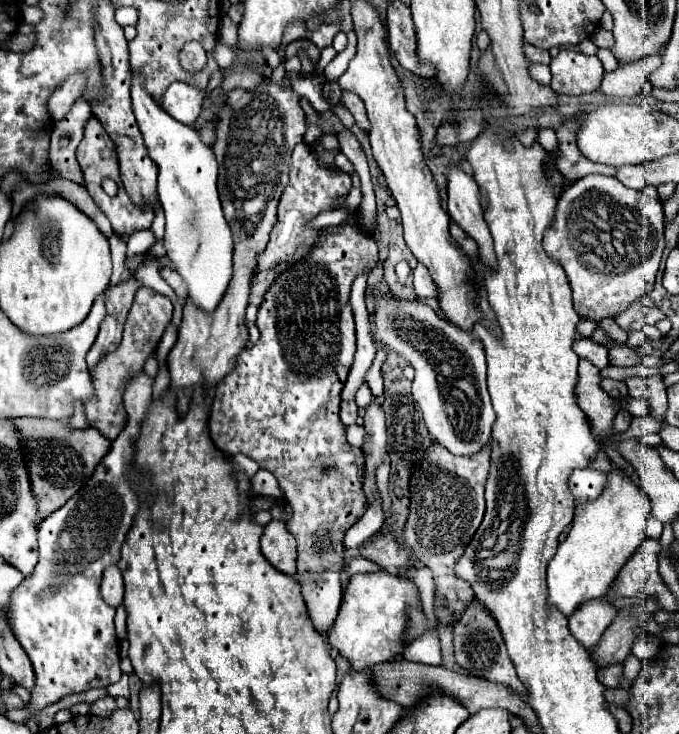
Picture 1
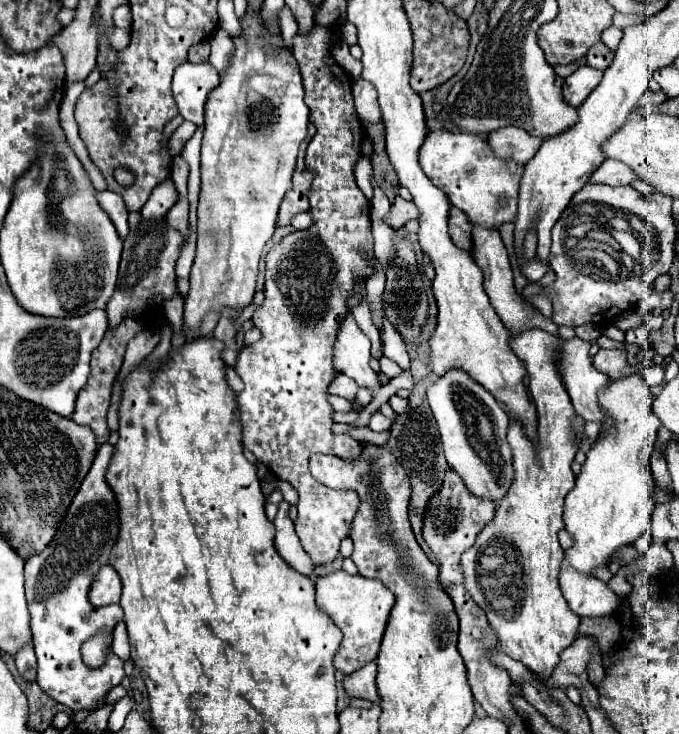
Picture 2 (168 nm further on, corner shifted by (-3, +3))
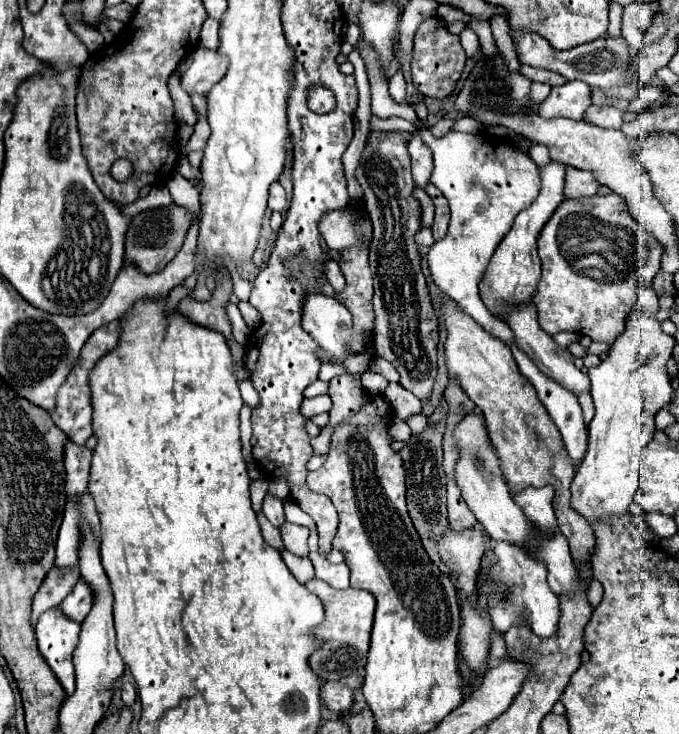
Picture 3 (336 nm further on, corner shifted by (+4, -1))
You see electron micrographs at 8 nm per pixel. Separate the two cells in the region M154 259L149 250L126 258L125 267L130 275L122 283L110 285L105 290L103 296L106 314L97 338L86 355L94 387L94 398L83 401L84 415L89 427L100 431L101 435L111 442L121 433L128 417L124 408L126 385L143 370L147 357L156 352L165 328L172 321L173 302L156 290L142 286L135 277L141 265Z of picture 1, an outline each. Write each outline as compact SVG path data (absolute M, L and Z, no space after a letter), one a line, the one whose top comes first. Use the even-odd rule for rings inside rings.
M149 250L126 258L125 267L130 274L128 279L118 285L110 285L105 290L103 296L106 314L101 322L97 338L86 355L88 368L95 367L104 355L115 351L121 343L127 313L131 310L137 291L142 287L135 273L141 265L152 262L154 259Z
M142 286L134 297L131 310L127 313L121 343L115 351L104 355L95 367L90 368L94 398L83 401L84 415L89 427L100 431L108 441L113 442L124 428L128 417L124 408L126 385L143 370L147 357L156 352L165 328L172 321L173 309L173 302L168 297Z

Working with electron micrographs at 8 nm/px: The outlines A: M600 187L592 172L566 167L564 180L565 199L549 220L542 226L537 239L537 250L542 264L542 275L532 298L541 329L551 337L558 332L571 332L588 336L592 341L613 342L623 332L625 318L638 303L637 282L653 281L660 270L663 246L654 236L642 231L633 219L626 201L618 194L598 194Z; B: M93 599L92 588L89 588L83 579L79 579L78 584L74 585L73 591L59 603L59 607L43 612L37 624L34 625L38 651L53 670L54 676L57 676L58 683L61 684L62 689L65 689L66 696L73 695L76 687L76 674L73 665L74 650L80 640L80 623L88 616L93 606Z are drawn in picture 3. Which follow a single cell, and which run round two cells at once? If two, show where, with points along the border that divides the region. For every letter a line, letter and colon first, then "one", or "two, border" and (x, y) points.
A: two, border (597, 194), (581, 197), (566, 199)
B: two, border (58, 607), (65, 616), (79, 623)

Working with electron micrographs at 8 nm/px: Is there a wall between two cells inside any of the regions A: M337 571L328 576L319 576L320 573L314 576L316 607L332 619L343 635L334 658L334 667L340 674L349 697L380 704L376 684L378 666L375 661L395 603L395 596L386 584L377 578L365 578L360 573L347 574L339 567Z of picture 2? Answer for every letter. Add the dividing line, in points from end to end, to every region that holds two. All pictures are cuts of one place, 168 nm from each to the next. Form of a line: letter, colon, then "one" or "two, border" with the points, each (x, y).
A: two, border (374, 661), (368, 661), (352, 673), (341, 676)

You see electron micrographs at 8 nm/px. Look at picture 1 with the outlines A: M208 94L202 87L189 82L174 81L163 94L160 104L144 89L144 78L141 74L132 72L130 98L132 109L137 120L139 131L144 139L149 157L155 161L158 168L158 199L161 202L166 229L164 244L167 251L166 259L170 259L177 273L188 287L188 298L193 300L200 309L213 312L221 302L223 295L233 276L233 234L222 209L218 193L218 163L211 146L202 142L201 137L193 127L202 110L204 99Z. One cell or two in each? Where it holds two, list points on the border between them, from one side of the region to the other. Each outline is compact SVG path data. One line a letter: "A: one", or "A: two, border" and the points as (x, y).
A: two, border (158, 105), (180, 122), (192, 126)

